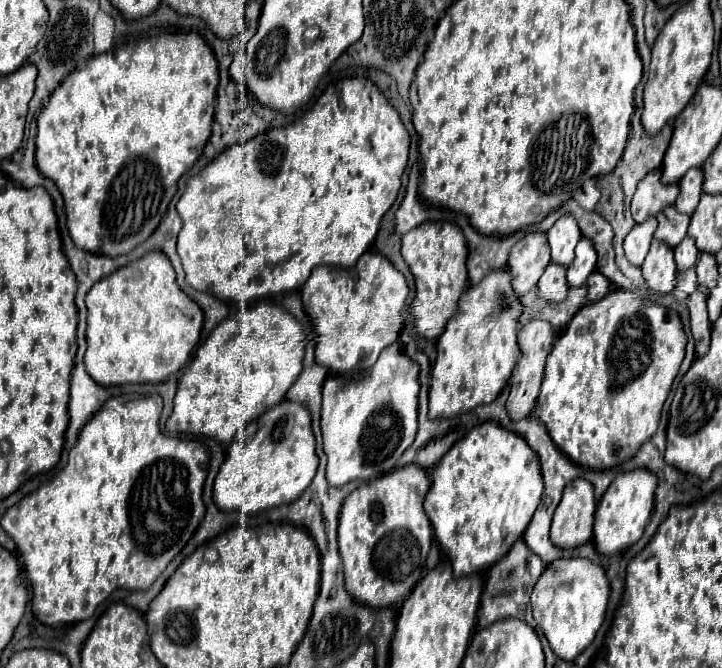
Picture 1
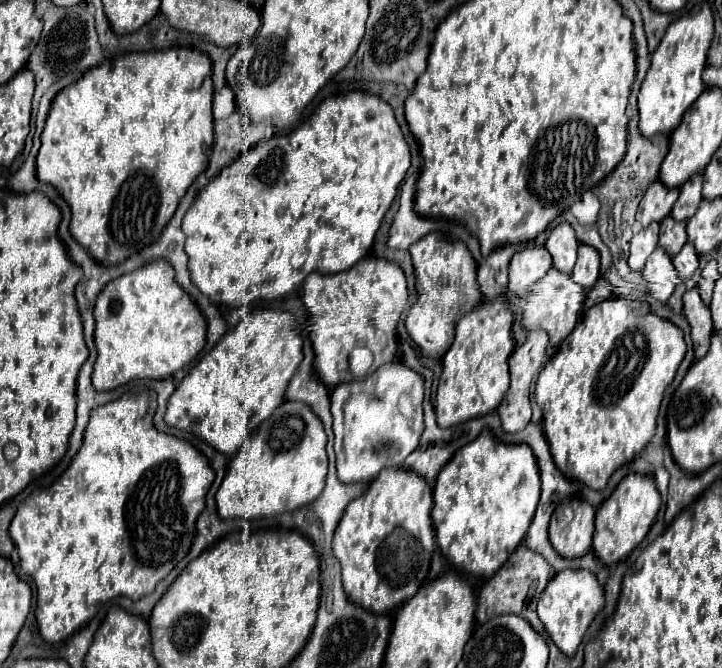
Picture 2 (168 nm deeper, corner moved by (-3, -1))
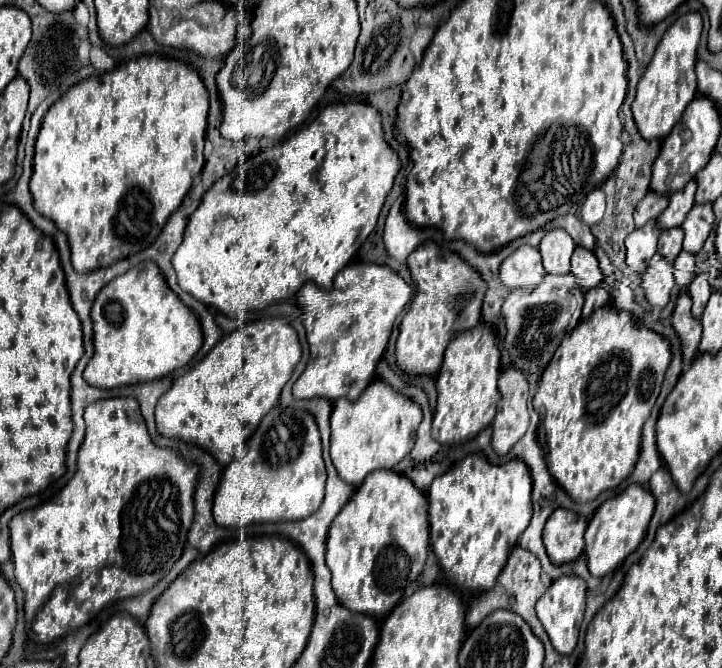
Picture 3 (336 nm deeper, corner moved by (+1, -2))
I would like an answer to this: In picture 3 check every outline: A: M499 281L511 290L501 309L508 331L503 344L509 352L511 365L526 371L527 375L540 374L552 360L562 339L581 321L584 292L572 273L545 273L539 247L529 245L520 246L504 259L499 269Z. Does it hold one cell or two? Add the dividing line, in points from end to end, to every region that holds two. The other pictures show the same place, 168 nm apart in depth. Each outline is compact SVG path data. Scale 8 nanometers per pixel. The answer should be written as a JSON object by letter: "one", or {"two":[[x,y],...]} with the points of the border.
{"A":{"two":[[545,273],[534,286],[516,288],[511,291]]}}

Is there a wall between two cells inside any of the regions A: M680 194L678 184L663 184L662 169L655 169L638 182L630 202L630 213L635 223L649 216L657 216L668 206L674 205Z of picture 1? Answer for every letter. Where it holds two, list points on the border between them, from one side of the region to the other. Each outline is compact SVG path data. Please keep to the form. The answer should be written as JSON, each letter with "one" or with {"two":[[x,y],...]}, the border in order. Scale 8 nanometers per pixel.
{"A":"one"}

